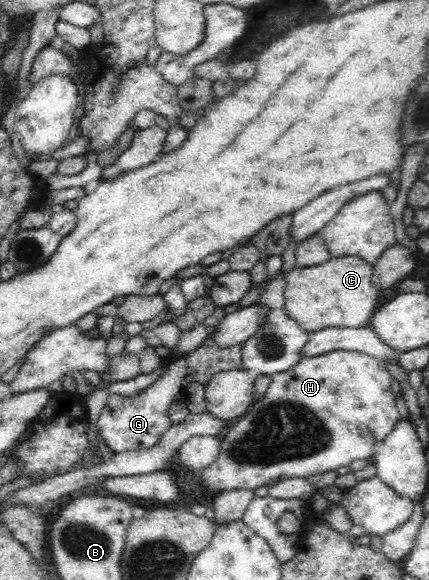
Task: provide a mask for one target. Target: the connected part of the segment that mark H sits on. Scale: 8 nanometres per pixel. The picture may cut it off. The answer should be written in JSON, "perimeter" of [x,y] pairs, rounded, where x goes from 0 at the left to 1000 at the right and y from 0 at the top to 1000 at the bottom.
{"perimeter":[[[779,603],[779,607],[748,610],[734,616],[709,616],[676,638],[632,647],[632,659],[613,686],[597,688],[569,719],[536,728],[534,738],[513,752],[515,779],[506,793],[471,812],[455,812],[452,824],[494,848],[517,848],[545,843],[597,843],[604,838],[629,838],[664,824],[723,824],[753,814],[783,812],[797,803],[809,803],[828,793],[855,793],[874,786],[895,762],[895,757],[918,741],[932,721],[923,693],[925,683],[914,674],[914,648],[900,638],[893,622],[855,610],[830,609],[828,603]]]}

